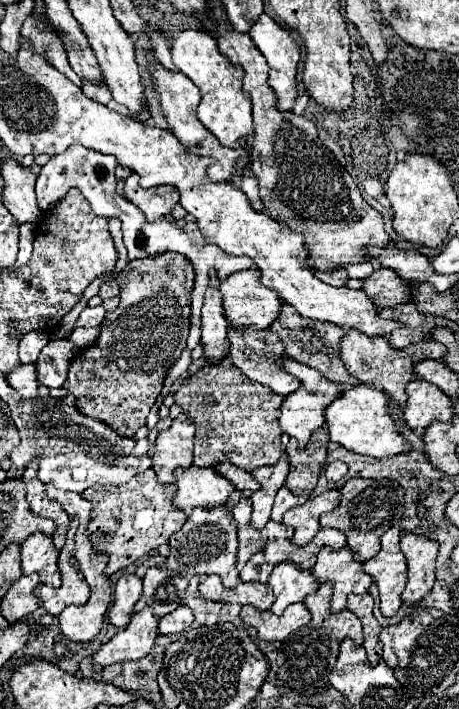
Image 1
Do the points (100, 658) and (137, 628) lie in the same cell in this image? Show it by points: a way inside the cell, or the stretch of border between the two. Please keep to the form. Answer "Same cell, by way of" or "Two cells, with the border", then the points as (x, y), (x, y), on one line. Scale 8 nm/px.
Same cell, by way of (107, 651)

